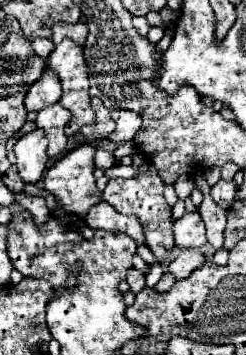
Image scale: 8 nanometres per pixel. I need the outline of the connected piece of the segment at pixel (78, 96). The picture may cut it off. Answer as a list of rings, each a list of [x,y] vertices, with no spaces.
[[[64,38],[48,58],[48,66],[58,74],[62,82],[62,106],[66,106],[72,114],[70,122],[66,124],[66,134],[72,136],[80,130],[82,124],[94,122],[94,112],[90,108],[90,94],[88,94],[88,70],[84,62],[82,48]]]

